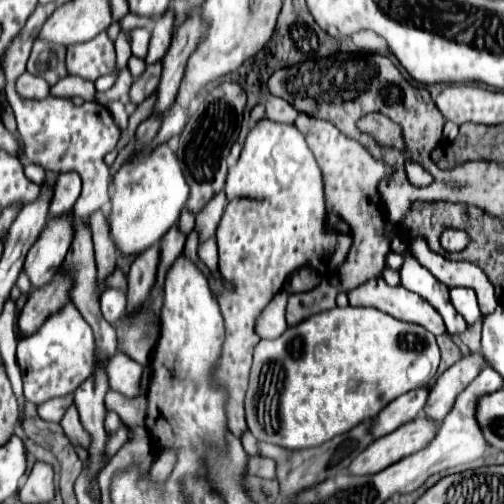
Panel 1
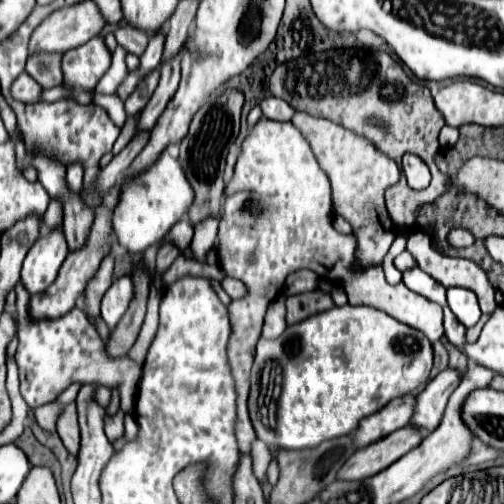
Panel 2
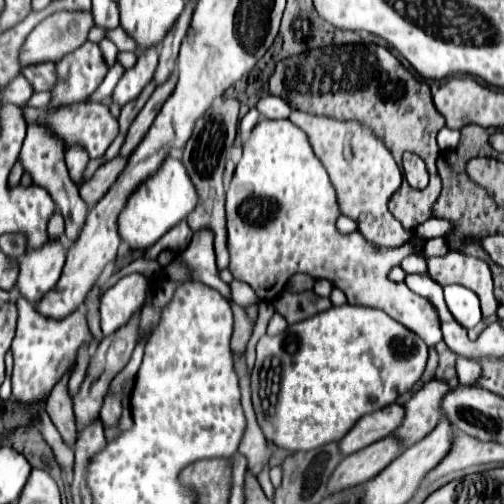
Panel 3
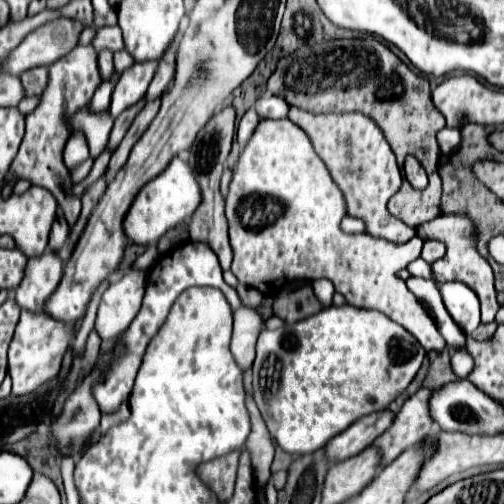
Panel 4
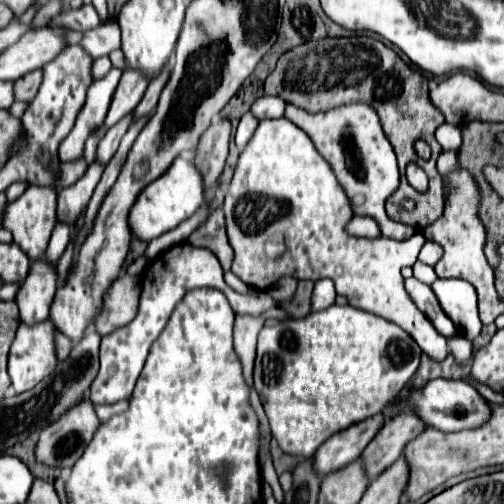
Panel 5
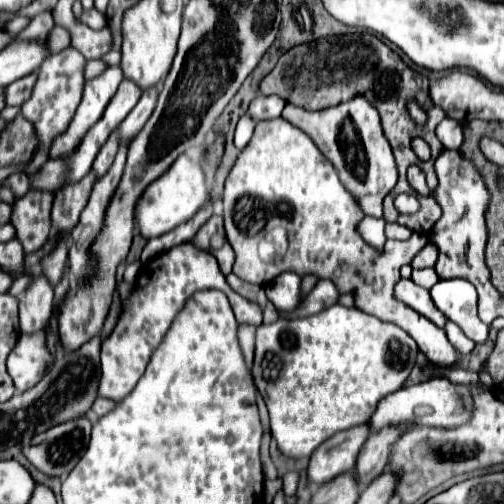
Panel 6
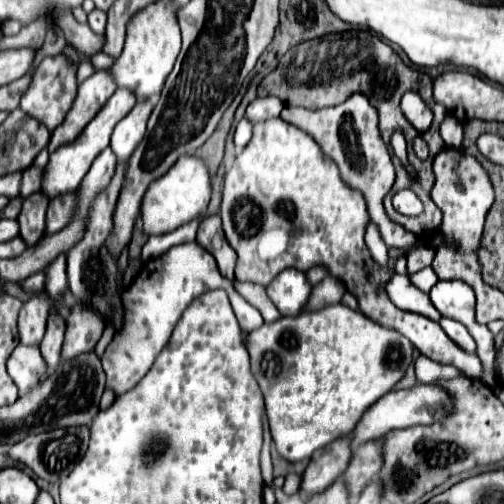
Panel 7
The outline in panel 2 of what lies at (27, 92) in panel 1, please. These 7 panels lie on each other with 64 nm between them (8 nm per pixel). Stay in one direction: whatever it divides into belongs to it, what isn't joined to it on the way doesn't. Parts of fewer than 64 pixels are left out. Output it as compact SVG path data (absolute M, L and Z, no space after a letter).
M22 72L12 84L12 96L20 102L38 102L42 98L42 90L44 88L40 88L40 84L36 84L36 80L26 72Z

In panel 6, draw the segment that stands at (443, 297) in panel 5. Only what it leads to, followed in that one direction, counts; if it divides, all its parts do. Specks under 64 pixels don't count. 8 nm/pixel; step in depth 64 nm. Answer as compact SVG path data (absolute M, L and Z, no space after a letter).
M462 278L438 280L430 288L432 300L436 308L454 324L462 328L462 332L474 340L476 344L486 342L488 326L480 322L476 312L476 288Z

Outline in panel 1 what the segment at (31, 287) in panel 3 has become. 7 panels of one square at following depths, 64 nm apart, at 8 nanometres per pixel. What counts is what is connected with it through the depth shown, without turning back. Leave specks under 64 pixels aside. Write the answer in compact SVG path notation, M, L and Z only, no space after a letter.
M68 212L64 216L50 218L34 246L28 250L24 262L24 270L34 288L42 288L54 278L58 266L66 258L70 244L72 244L72 220L68 220Z

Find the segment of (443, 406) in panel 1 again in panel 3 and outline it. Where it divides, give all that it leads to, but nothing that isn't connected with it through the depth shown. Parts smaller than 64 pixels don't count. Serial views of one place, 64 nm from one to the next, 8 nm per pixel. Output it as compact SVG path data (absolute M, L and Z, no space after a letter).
M430 380L424 384L404 406L406 406L406 418L394 434L402 438L402 446L408 448L422 440L426 434L430 434L436 424L440 422L440 400L448 394L448 382L446 380Z

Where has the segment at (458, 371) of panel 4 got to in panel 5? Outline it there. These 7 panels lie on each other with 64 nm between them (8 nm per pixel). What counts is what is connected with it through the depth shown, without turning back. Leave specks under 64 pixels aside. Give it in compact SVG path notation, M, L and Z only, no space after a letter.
M460 334L448 340L448 350L458 366L468 366L472 362L472 342Z

